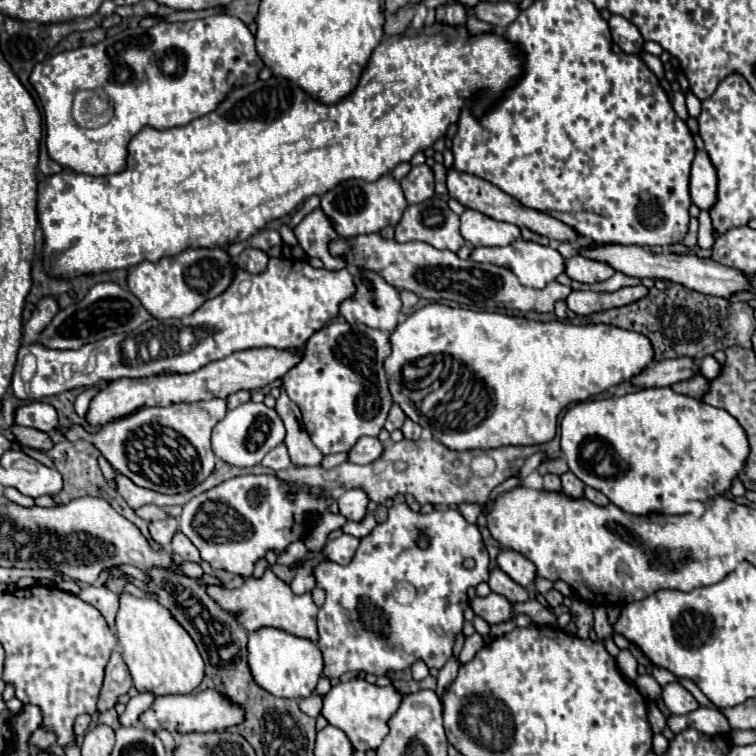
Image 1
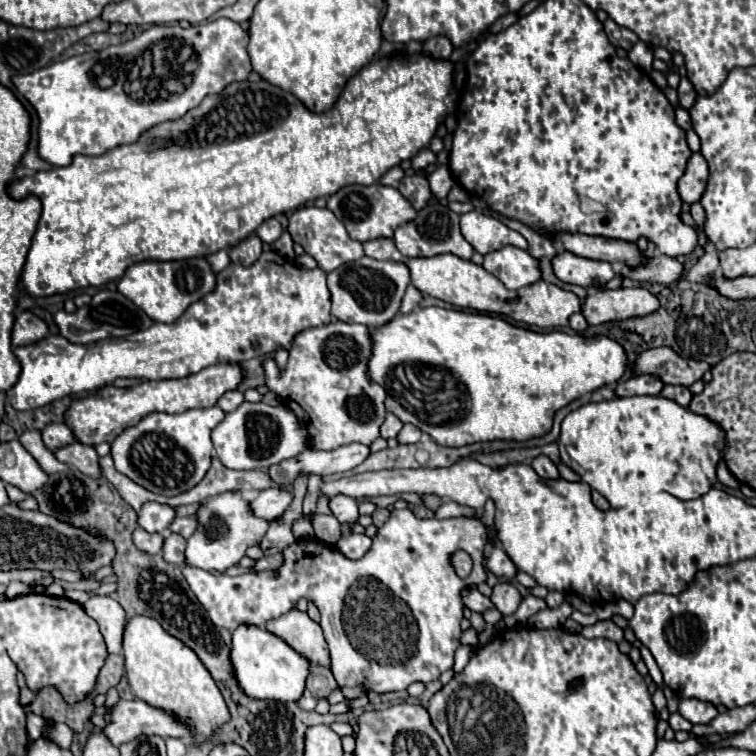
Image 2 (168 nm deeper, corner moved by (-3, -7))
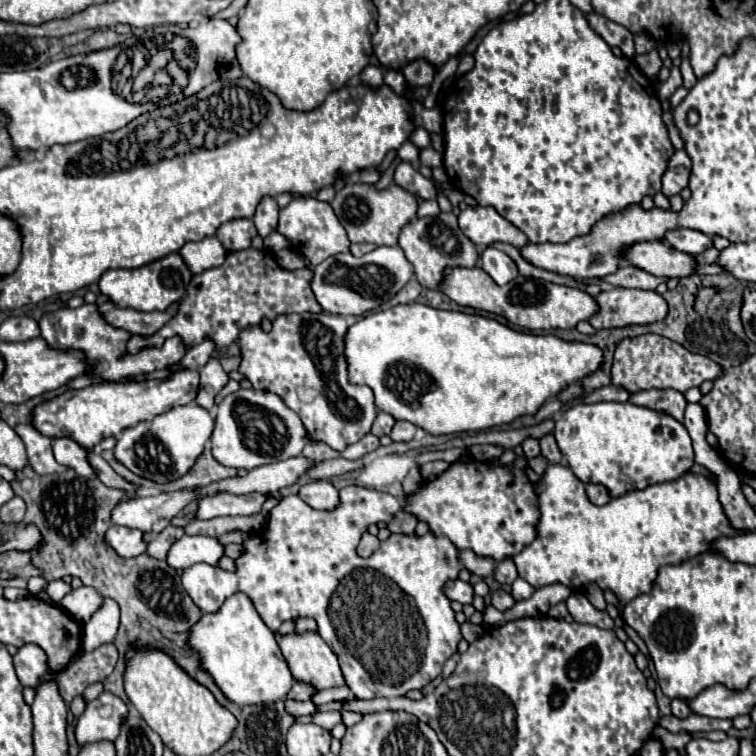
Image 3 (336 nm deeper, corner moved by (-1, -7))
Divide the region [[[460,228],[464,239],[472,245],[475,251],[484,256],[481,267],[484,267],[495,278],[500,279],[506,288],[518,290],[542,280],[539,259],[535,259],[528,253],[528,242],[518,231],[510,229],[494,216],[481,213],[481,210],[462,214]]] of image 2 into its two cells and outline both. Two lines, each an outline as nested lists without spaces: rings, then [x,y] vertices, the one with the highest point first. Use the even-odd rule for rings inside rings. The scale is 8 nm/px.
[[[473,210],[461,215],[461,233],[480,255],[488,255],[511,245],[527,250],[526,238],[507,227],[494,216],[481,213],[481,210]]]
[[[511,245],[485,255],[481,267],[510,290],[522,289],[542,280],[539,259],[532,257],[528,250]]]

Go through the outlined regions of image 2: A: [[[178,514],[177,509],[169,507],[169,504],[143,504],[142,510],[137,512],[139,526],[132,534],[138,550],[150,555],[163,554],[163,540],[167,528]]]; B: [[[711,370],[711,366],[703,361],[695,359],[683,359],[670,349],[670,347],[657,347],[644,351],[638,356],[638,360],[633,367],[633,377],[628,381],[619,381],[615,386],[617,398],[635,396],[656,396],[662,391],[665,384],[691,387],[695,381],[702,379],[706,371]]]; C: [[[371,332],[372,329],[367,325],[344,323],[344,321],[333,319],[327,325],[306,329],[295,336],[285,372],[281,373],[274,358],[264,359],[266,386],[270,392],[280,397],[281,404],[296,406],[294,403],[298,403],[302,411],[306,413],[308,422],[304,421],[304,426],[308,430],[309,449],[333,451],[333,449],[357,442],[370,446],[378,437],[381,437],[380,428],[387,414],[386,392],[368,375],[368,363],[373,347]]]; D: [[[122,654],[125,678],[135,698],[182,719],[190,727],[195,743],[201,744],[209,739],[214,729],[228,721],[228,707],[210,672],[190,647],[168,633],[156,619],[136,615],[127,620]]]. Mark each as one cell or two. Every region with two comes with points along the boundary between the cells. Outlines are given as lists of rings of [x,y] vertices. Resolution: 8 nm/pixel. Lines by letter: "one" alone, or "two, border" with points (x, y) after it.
A: two, border (139, 526), (151, 533), (157, 531), (165, 534)
B: two, border (633, 376), (642, 373), (655, 374), (664, 384)
C: one
D: one

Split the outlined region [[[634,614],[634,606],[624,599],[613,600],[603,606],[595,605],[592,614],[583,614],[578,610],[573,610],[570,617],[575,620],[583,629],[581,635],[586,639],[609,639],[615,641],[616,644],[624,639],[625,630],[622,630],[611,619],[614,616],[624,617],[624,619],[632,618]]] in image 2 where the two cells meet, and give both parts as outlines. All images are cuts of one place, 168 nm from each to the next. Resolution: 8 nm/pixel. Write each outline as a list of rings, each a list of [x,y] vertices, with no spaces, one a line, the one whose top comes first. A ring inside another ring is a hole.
[[[624,599],[613,600],[603,606],[595,605],[592,614],[583,614],[578,610],[573,610],[570,617],[575,620],[582,627],[591,626],[599,621],[609,621],[614,616],[624,617],[624,619],[632,618],[634,614],[634,606]]]
[[[611,620],[599,621],[591,626],[583,627],[581,635],[586,639],[609,639],[615,641],[616,644],[620,643],[624,639],[625,630],[622,630],[616,623]]]

